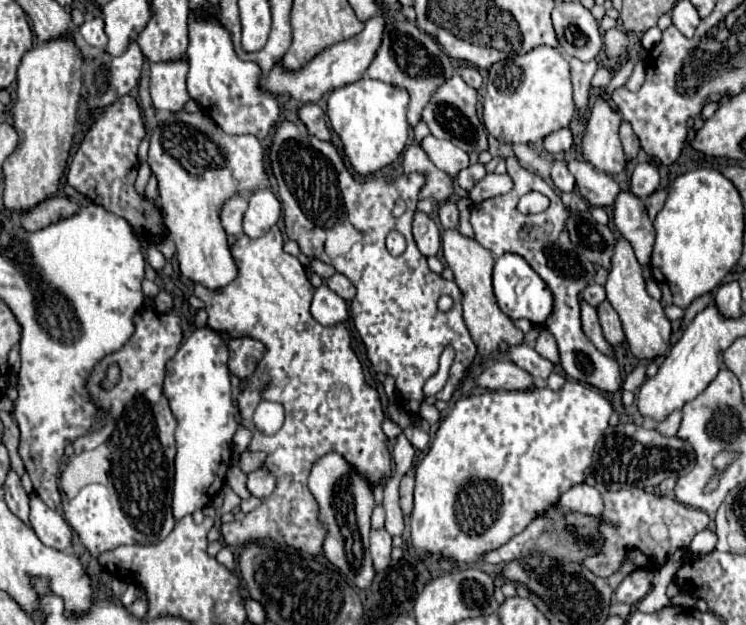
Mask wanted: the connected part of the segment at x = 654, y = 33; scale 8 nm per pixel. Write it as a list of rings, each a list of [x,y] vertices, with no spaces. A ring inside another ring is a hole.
[[[658,27],[648,29],[648,31],[644,33],[644,37],[642,37],[642,47],[644,47],[646,51],[650,51],[650,49],[660,41],[660,37],[662,37],[662,31],[660,31]]]

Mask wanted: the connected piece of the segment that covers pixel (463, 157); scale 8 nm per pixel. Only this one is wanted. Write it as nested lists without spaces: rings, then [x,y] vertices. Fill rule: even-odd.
[[[428,135],[428,137],[422,139],[420,147],[426,151],[430,161],[438,169],[446,171],[450,177],[456,177],[460,169],[470,165],[468,155],[460,147],[456,147],[454,143],[446,141],[446,139],[436,139],[434,135]]]

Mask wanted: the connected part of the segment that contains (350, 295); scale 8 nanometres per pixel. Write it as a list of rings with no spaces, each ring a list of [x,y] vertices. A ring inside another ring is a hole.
[[[334,273],[334,275],[326,281],[326,285],[328,285],[332,291],[336,291],[344,301],[354,299],[354,295],[356,295],[356,287],[354,287],[354,285],[350,283],[350,279],[344,277],[342,273]]]

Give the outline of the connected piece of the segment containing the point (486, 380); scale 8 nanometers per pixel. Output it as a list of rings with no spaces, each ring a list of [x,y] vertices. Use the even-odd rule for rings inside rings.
[[[496,359],[496,363],[488,363],[484,371],[478,375],[476,383],[490,391],[514,391],[514,389],[530,389],[534,385],[530,373],[522,371],[510,359]]]

